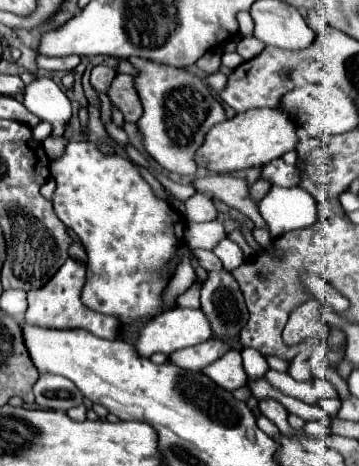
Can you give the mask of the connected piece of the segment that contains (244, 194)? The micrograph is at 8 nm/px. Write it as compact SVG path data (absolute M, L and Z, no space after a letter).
M213 174L205 178L195 178L193 186L209 194L211 198L219 198L227 206L239 210L241 214L251 218L255 226L265 226L265 222L259 222L259 210L257 210L259 202L251 198L251 188L245 178L235 178L229 174Z

